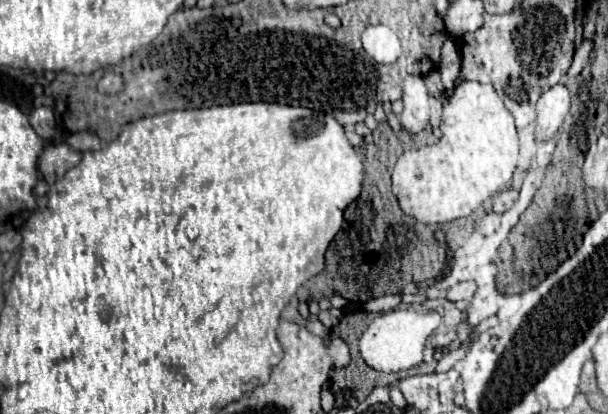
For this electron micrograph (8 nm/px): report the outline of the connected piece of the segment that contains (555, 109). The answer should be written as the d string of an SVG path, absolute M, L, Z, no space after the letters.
M562 84L546 90L536 104L536 140L550 140L570 112L570 90Z

